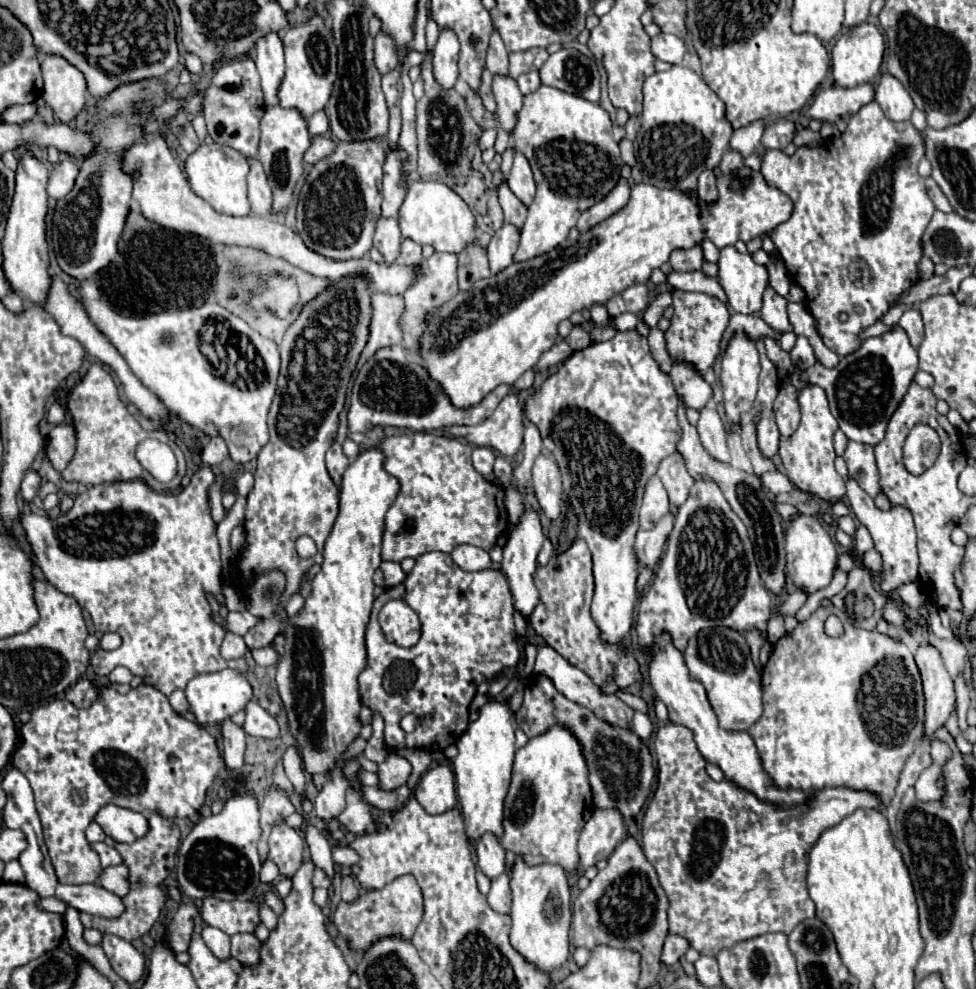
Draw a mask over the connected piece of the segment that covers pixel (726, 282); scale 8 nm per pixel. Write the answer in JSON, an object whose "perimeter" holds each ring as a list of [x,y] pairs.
{"perimeter":[[[734,246],[720,250],[718,282],[728,296],[732,312],[756,314],[762,308],[762,294],[768,288],[768,272],[750,254],[740,254]]]}

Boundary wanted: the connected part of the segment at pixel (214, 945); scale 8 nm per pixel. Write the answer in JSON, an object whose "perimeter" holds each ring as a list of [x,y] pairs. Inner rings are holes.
{"perimeter":[[[206,926],[202,930],[202,938],[204,942],[208,944],[208,948],[212,950],[212,954],[220,960],[228,960],[230,958],[230,936],[220,932],[218,928],[212,928],[212,926]]]}

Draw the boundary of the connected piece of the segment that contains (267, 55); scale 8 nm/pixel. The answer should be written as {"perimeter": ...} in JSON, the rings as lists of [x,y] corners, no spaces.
{"perimeter":[[[268,34],[260,38],[254,46],[254,62],[258,66],[258,74],[262,80],[262,92],[266,106],[278,104],[278,88],[280,80],[284,80],[284,52],[282,52],[282,40],[278,34]]]}

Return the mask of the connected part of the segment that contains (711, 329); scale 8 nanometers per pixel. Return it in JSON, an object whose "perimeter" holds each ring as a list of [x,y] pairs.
{"perimeter":[[[674,290],[674,316],[670,320],[670,328],[666,330],[666,348],[674,362],[686,362],[702,376],[714,366],[716,356],[720,354],[720,340],[728,326],[730,312],[728,306],[716,296],[708,296],[702,292],[682,292]]]}

